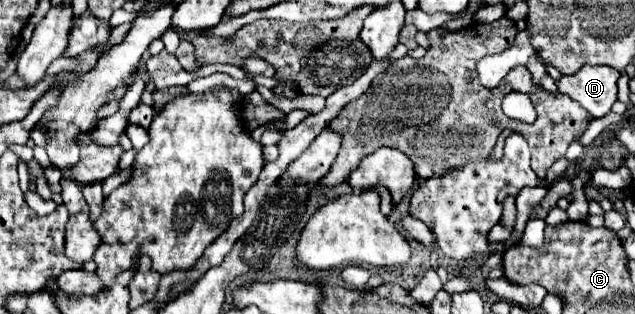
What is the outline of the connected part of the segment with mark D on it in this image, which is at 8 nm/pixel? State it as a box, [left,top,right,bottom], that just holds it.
[557,65,619,117]

